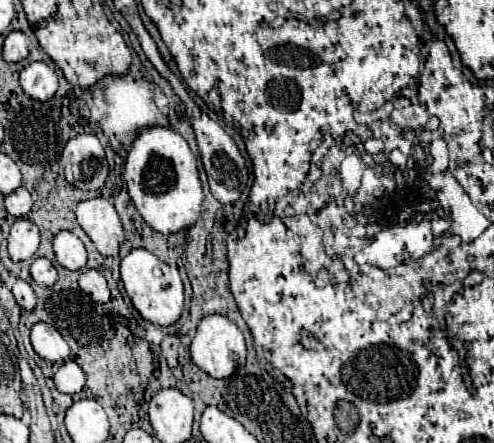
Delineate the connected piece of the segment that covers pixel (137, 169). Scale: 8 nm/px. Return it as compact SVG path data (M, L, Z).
M154 126L138 132L124 164L128 194L144 222L160 234L176 234L196 224L204 200L196 158L186 140L172 128Z

